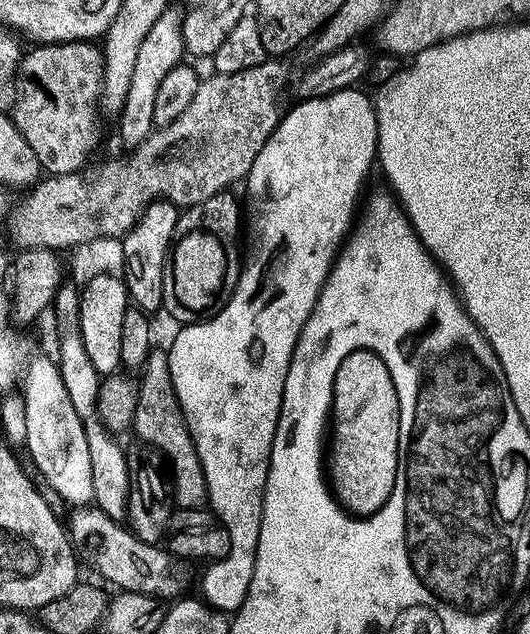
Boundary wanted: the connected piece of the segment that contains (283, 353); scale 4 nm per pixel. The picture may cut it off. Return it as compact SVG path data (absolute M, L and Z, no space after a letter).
M347 89L295 102L295 107L279 118L277 129L270 134L264 149L260 149L244 180L247 193L262 202L254 215L258 248L250 264L241 268L238 283L224 309L211 319L185 324L174 344L168 347L172 391L182 406L190 436L194 438L206 478L208 507L222 518L221 526L230 537L230 548L224 560L226 575L204 580L201 592L205 602L223 613L237 613L242 608L252 581L262 492L270 471L270 450L278 428L278 414L282 412L282 390L294 356L294 344L322 292L330 264L344 242L344 233L349 232L355 222L354 206L358 203L362 182L370 166L376 163L378 118L371 96L358 90L362 89Z

